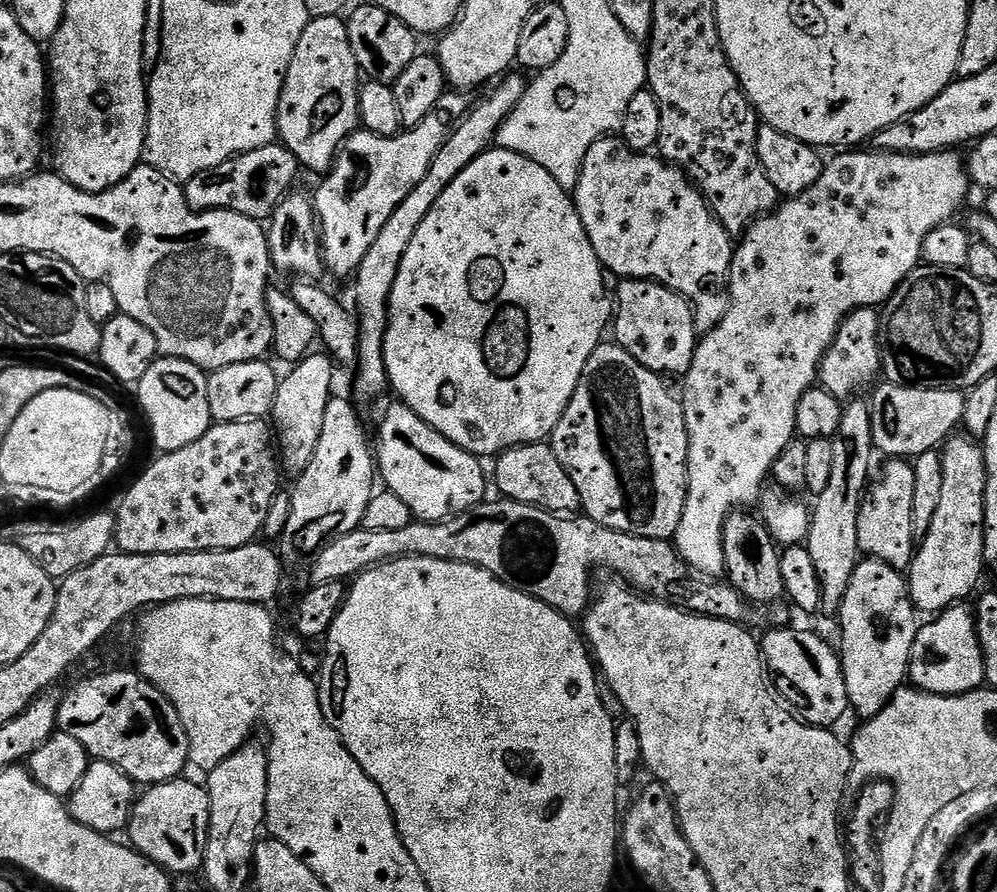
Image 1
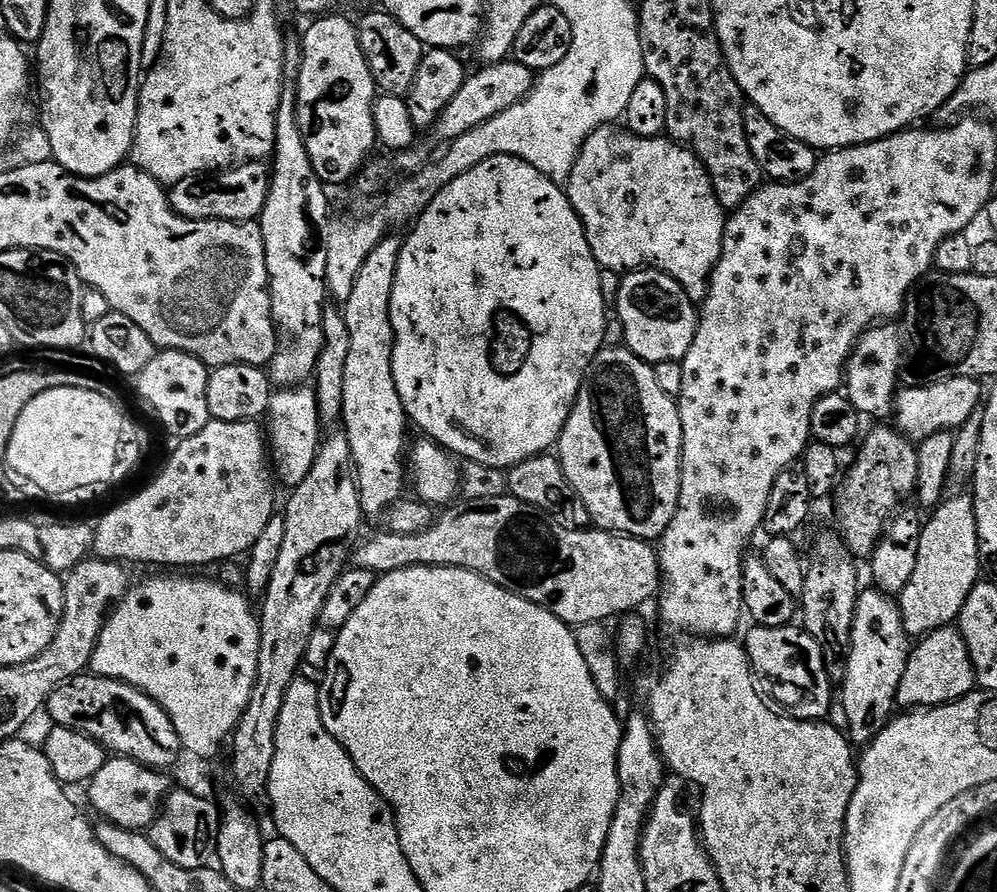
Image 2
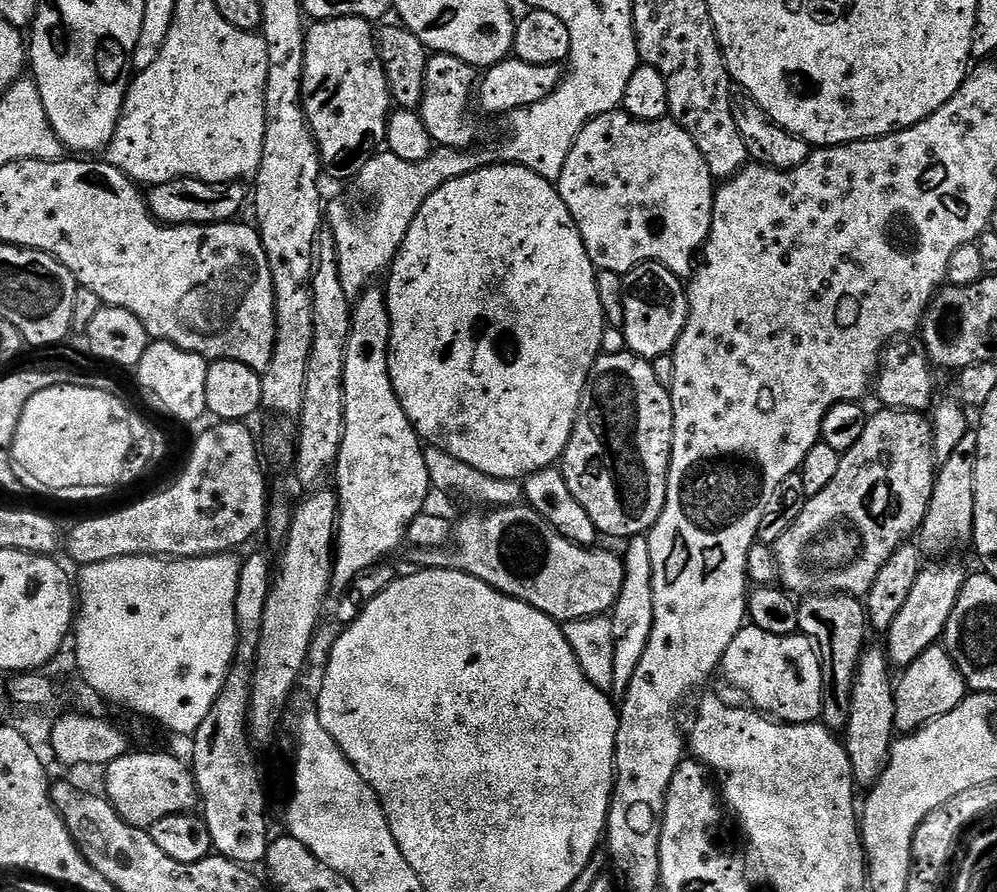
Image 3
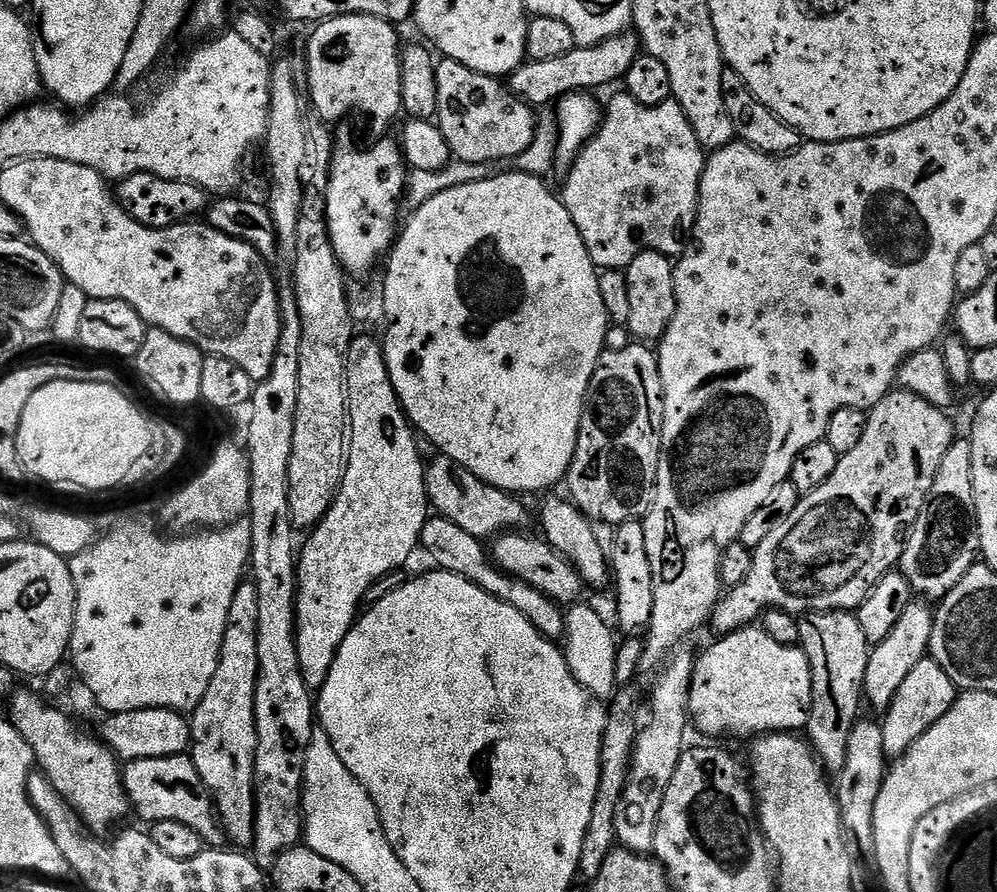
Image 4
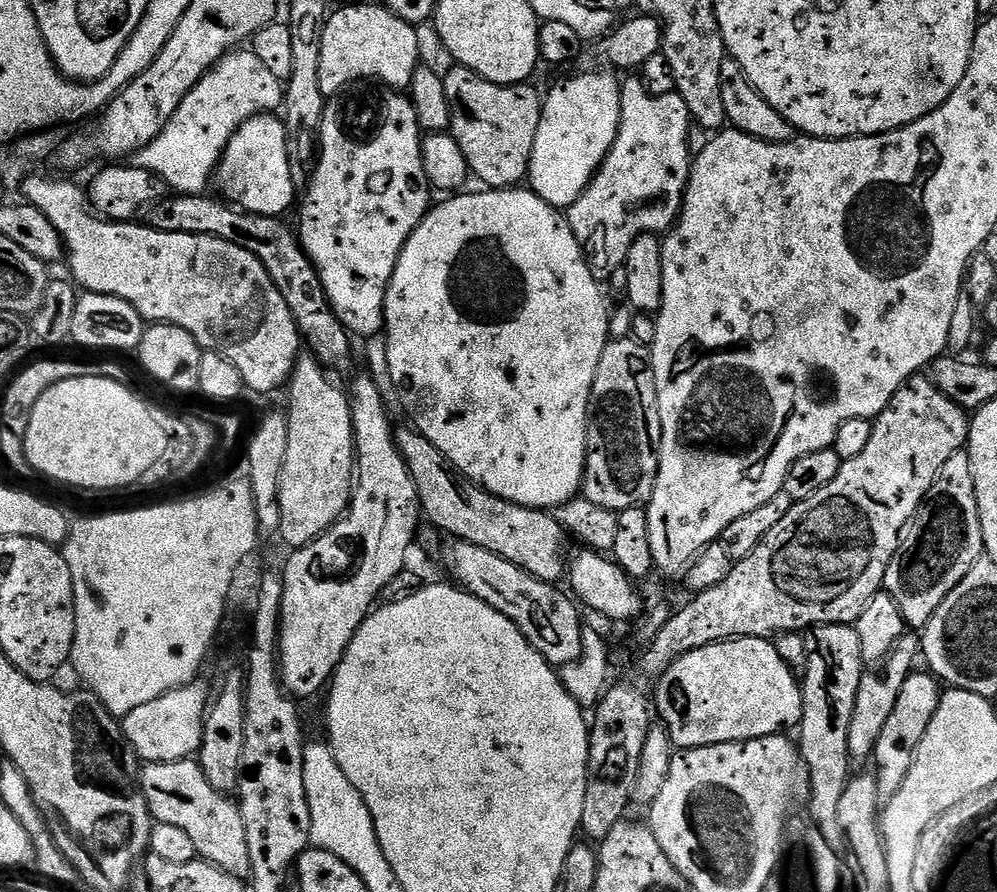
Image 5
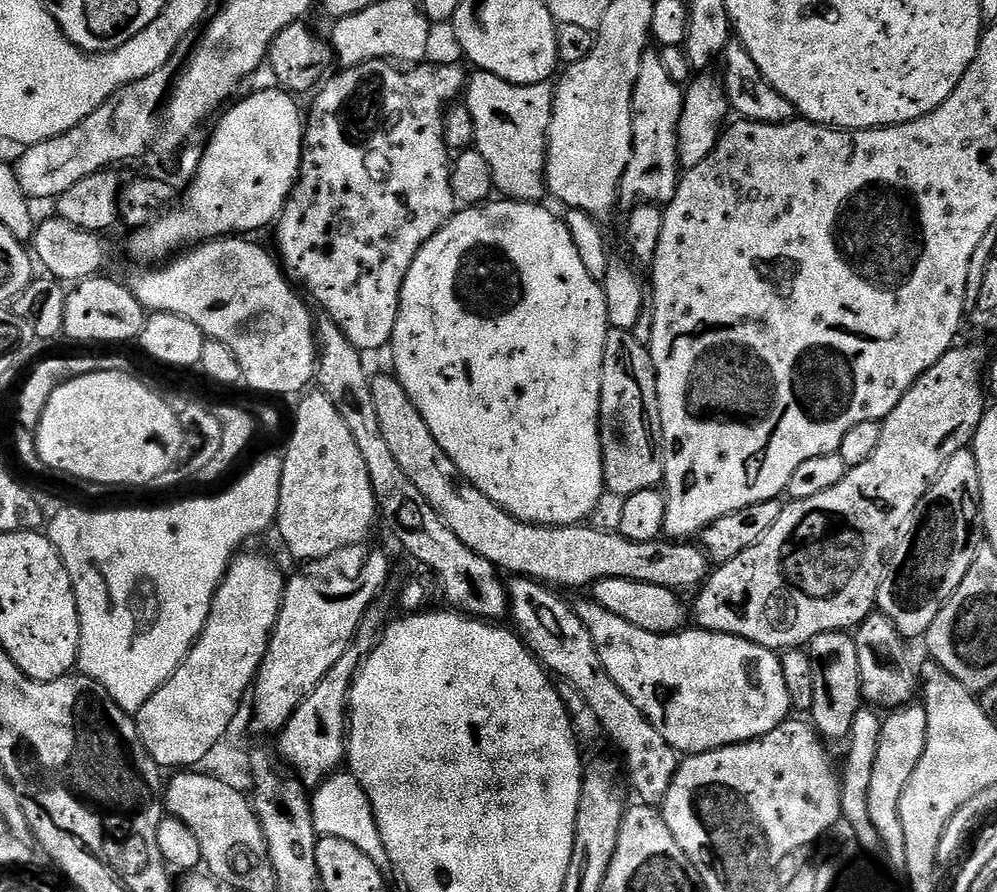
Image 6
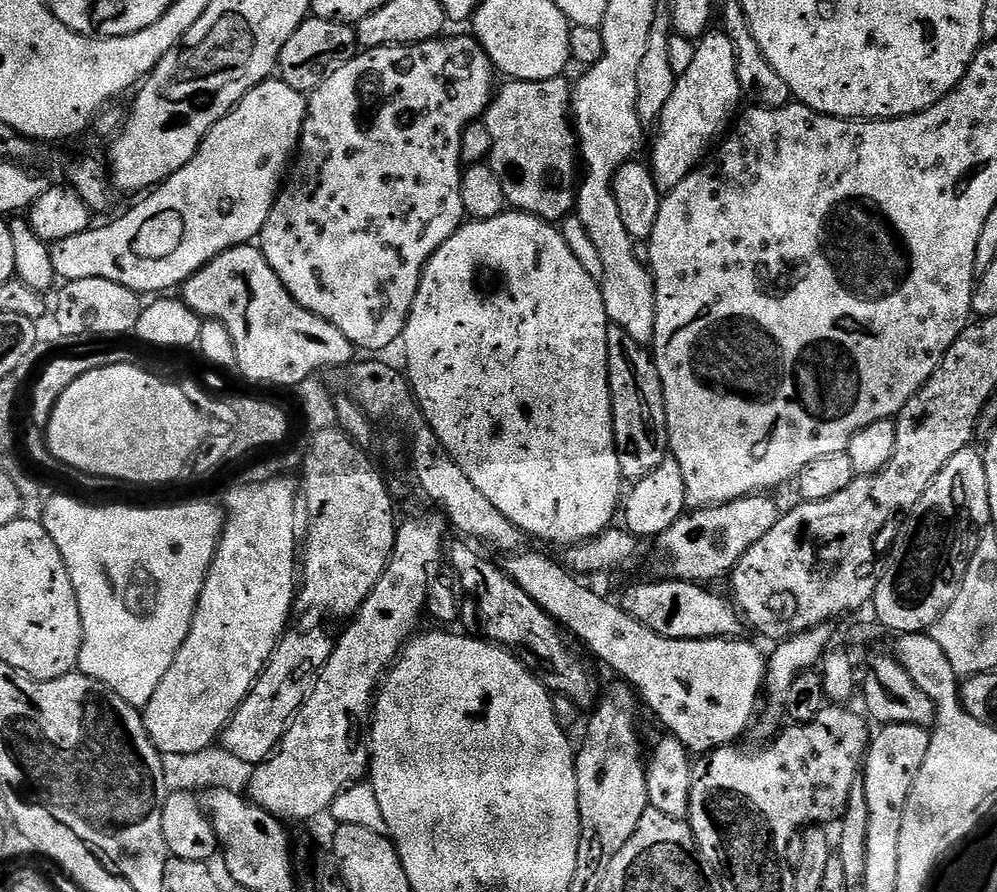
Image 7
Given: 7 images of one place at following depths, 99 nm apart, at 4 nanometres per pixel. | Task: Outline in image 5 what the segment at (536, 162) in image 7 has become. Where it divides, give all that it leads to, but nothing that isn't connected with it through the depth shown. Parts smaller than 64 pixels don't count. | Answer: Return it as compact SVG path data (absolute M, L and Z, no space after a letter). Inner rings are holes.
M459 66L445 71L443 78L452 115L450 135L462 146L469 173L489 189L519 185L527 177L534 138L538 134L541 93L536 93L528 82L495 84Z

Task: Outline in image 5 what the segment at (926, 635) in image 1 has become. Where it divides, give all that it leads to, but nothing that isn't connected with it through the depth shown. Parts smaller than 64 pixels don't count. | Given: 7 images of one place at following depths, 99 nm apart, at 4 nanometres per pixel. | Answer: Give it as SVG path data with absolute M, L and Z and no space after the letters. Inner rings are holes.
M927 670L913 671L902 685L894 711L890 713L890 719L886 721L886 726L883 728L881 736L878 737L874 757L874 765L876 764L874 775L881 801L892 800L894 794L898 794L902 782L906 782L906 774L910 774L910 766L916 757L916 748L922 742L922 738L934 718L934 710L938 710L941 695L941 681Z

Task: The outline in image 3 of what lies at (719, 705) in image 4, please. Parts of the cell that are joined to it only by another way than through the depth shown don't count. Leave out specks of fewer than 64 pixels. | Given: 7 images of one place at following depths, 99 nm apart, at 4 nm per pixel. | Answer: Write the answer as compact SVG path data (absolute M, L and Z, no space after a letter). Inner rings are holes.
M745 626L730 642L722 661L722 676L748 692L759 711L781 724L815 724L821 719L824 683L816 646L803 634L779 636Z

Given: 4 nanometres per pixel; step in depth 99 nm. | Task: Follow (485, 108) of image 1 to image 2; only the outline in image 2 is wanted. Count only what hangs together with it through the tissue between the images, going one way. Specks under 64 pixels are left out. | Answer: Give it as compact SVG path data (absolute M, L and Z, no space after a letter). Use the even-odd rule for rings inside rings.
M389 234L385 236L382 242L378 242L378 246L374 246L373 252L367 256L366 262L362 262L362 270L358 270L358 278L354 282L354 290L351 292L350 298L343 301L342 304L346 330L350 330L350 354L346 354L346 386L344 387L344 411L342 413L342 425L344 424L344 428L342 428L342 432L343 435L348 437L348 441L350 442L352 461L356 467L356 481L360 487L360 511L365 517L383 517L388 509L405 495L404 484L406 488L406 444L404 448L404 439L408 436L410 421L404 414L402 398L398 398L398 386L394 386L394 366L392 365L392 355L394 354L396 335L392 329L392 319L390 318L390 298L392 297L392 291L394 290L394 278L398 274L398 258L402 254L403 245L404 236L400 234Z

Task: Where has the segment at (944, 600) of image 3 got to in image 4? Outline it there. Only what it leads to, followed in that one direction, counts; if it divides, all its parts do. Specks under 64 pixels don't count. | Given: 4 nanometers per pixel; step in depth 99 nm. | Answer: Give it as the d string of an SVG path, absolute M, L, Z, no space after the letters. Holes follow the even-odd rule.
M913 599L912 603L902 610L902 618L898 618L894 630L882 638L868 653L868 665L866 666L866 678L864 679L863 699L872 708L877 708L880 714L887 712L894 702L894 694L898 694L902 682L910 675L910 670L918 666L929 655L934 634L934 622L936 613L931 603L923 599Z

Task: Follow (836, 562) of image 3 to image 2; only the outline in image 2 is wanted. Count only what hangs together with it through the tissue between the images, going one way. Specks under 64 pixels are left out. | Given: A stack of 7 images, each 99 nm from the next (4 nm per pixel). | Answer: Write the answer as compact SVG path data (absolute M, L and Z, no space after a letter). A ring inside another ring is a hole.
M876 426L876 429L863 437L859 445L860 453L856 456L856 461L852 464L852 469L847 469L846 475L839 481L838 487L834 493L836 500L836 520L840 523L838 527L839 535L842 537L847 549L853 557L864 558L871 557L876 543L884 535L884 529L888 527L888 521L896 515L900 504L904 499L911 497L916 490L918 482L918 454L917 445L908 437L902 435L895 427Z

